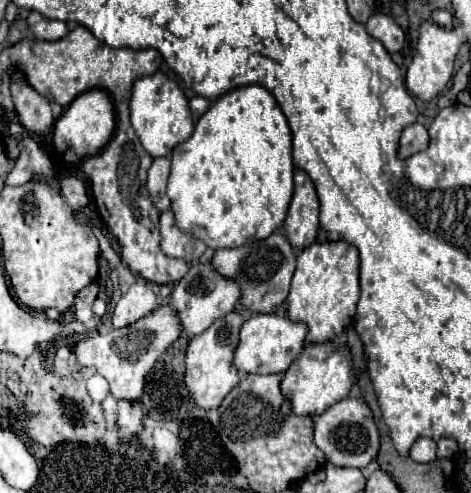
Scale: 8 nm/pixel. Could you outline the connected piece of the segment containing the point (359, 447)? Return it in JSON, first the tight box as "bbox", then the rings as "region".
{"bbox":[315,397,379,469],"region":[[[345,397],[321,413],[315,419],[315,445],[325,453],[327,463],[333,463],[337,467],[363,469],[377,455],[379,447],[379,433],[367,403],[363,399]]]}

